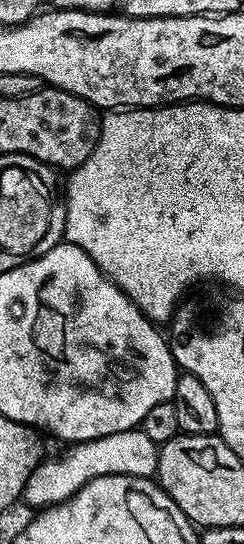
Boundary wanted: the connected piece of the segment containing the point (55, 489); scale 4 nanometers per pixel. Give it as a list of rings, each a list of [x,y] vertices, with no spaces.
[[[140,429],[108,433],[108,437],[100,437],[87,443],[75,443],[69,449],[66,449],[63,455],[58,455],[55,459],[50,459],[50,457],[43,458],[42,462],[38,464],[38,468],[28,477],[28,481],[22,490],[22,499],[28,506],[34,507],[33,509],[41,509],[43,507],[52,507],[56,503],[66,502],[88,481],[92,481],[96,477],[131,475],[141,479],[151,478],[158,469],[159,450],[159,444],[154,443],[152,437],[148,437],[148,433],[144,433]]]

